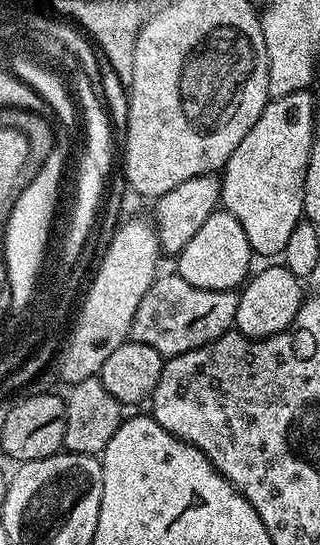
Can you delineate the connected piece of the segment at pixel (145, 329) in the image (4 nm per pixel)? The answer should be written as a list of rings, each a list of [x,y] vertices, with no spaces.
[[[177,274],[159,275],[154,285],[140,298],[134,311],[129,339],[135,344],[152,346],[164,358],[179,356],[212,342],[234,328],[238,292],[231,290],[204,290],[184,282]]]

